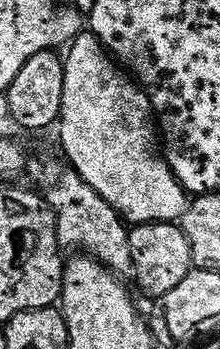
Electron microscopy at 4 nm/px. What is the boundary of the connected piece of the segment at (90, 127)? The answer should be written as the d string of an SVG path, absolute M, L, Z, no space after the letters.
M79 37L64 58L60 125L65 158L123 219L134 224L177 223L186 215L188 195L160 149L150 98L109 53L99 49L93 37L86 37Z

